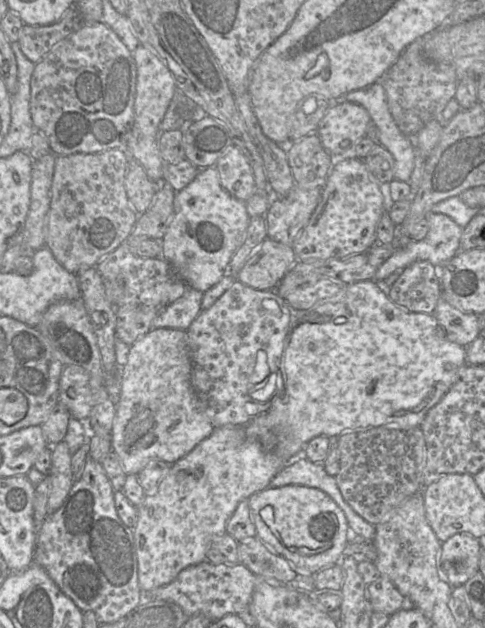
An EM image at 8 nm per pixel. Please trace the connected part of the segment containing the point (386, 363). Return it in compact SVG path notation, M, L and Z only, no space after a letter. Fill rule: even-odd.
M362 280L346 286L344 298L337 303L319 304L306 310L290 307L289 331L285 340L282 364L285 372L284 390L274 397L270 408L265 412L268 428L274 437L271 450L265 449L259 442L247 437L243 426L223 426L214 428L206 439L201 441L191 452L171 464L169 471L159 483L157 493L146 495L143 503L137 507L138 520L133 528L134 545L138 563L138 581L143 592L149 592L172 582L186 567L206 560L206 550L213 538L226 532L226 525L239 502L267 487L273 477L287 464L302 456L305 445L316 436L337 438L342 432L364 431L378 426L397 428L419 427L429 409L436 405L444 394L458 381L459 370L466 365L465 347L446 338L437 336L439 323L432 314L411 312L396 305L373 280Z

